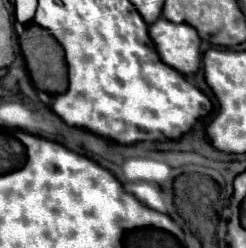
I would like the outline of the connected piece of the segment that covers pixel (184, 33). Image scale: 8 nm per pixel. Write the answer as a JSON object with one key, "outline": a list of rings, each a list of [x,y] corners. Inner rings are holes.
{"outline":[[[158,18],[148,26],[148,34],[164,64],[180,74],[194,74],[200,68],[200,38],[192,26]]]}

